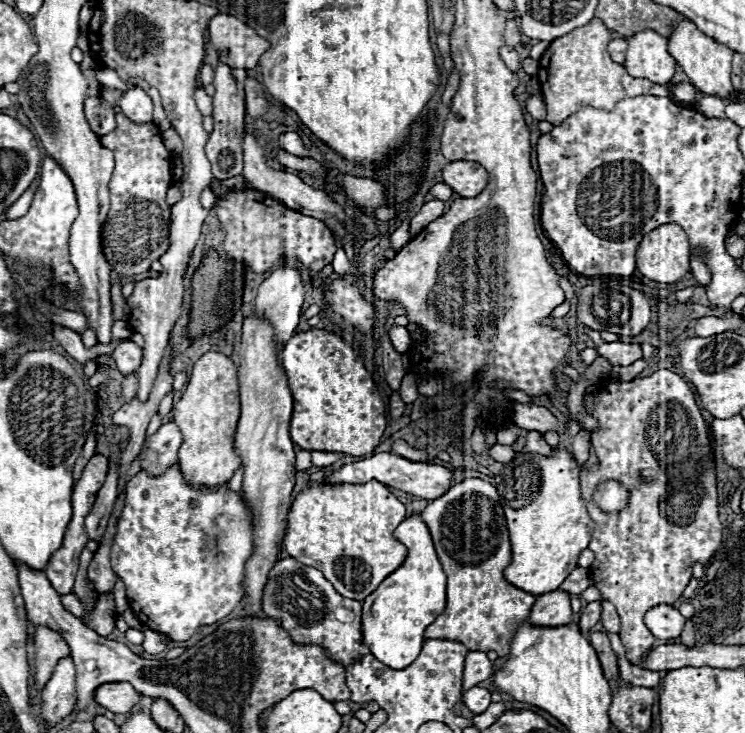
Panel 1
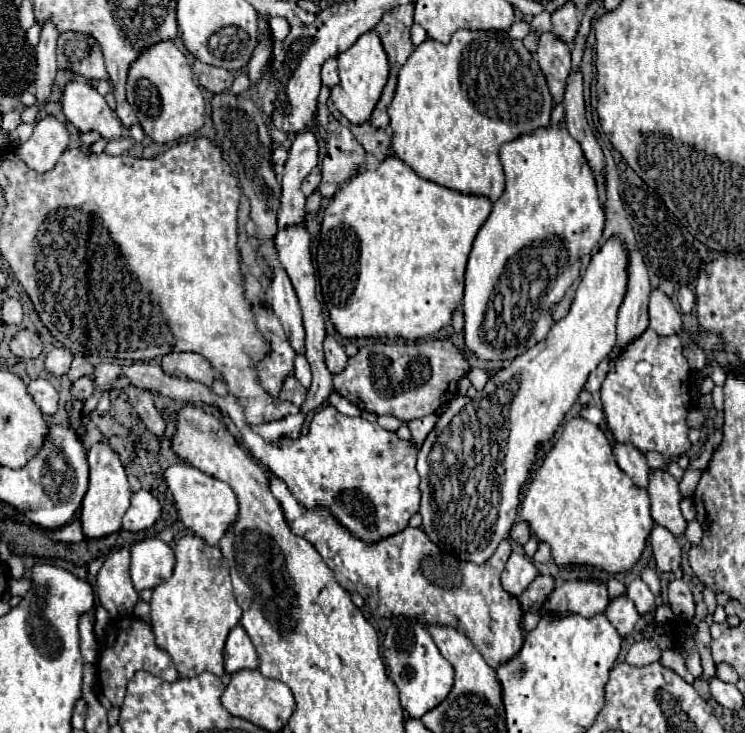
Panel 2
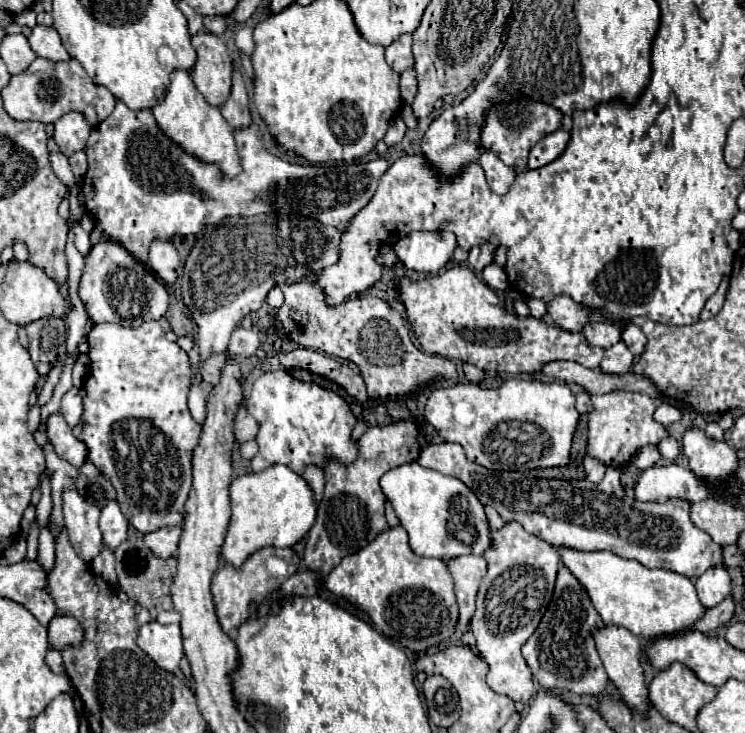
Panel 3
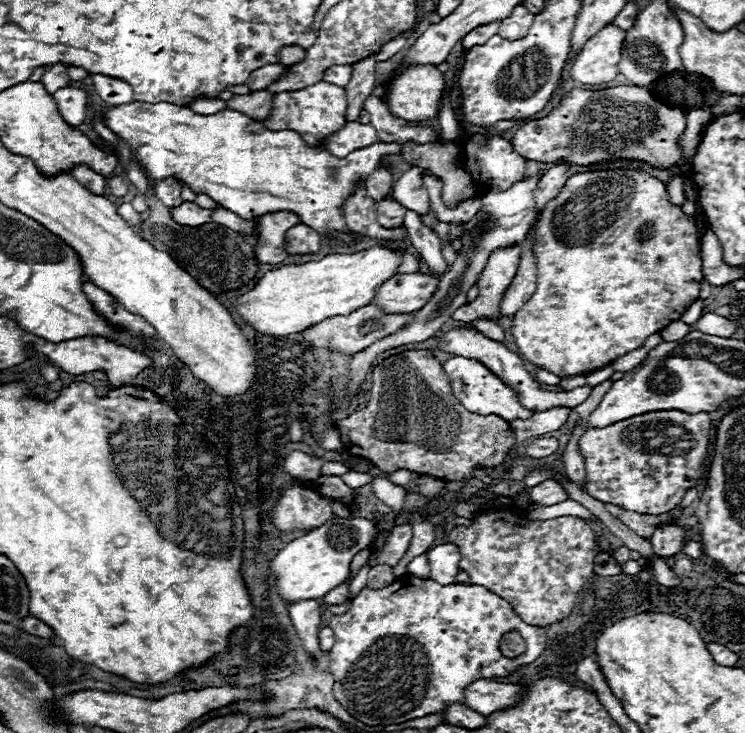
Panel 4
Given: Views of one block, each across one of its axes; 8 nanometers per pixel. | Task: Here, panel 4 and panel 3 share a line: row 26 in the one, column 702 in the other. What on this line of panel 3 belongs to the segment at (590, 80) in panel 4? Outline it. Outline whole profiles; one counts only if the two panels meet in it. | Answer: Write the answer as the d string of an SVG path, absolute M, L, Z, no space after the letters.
M558 548L560 560L586 588L592 604L608 626L622 626L636 636L652 638L692 626L706 614L690 578L662 568L646 568L636 560L624 560L612 552L578 552Z

